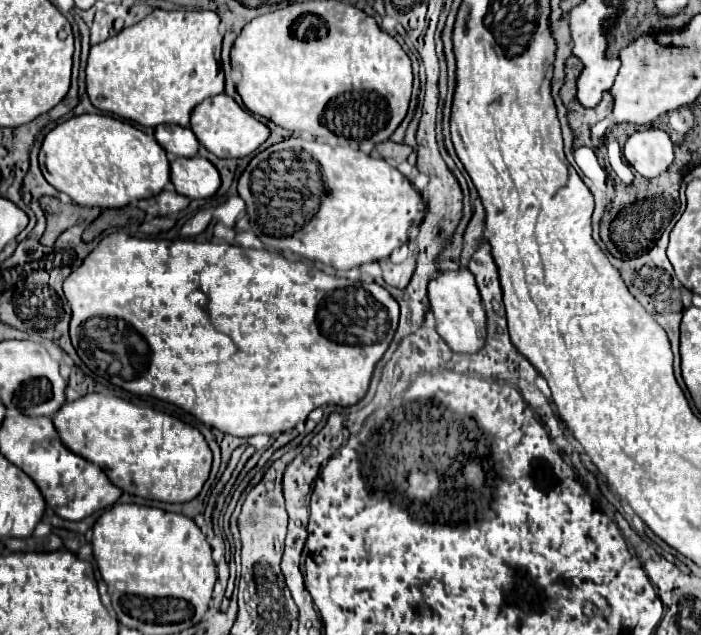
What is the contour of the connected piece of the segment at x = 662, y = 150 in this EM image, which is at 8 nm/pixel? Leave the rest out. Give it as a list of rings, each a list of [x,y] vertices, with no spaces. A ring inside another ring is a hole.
[[[645,129],[629,135],[623,157],[643,177],[659,177],[675,159],[673,141],[661,129]]]

